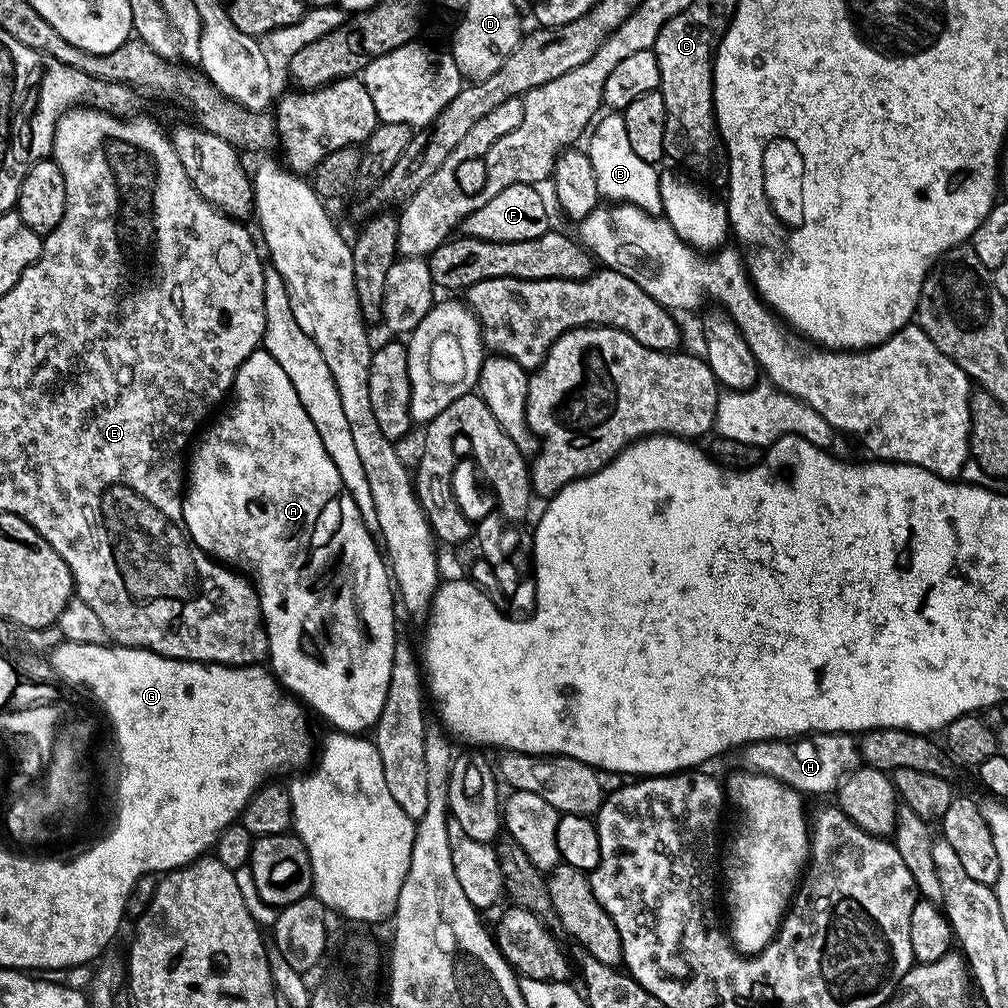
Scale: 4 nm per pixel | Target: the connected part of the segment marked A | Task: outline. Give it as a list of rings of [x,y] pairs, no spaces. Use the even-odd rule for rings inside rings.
[[[257,350],[242,362],[242,366],[236,372],[235,396],[236,401],[233,402],[232,409],[225,416],[217,415],[207,425],[208,436],[202,437],[197,442],[196,449],[194,449],[195,444],[191,449],[192,460],[190,456],[190,463],[186,468],[186,495],[183,497],[184,525],[188,527],[188,535],[203,552],[225,565],[239,566],[254,581],[256,593],[260,595],[260,615],[264,627],[268,629],[267,659],[272,660],[270,671],[280,681],[280,687],[297,697],[300,703],[311,709],[313,713],[316,711],[326,723],[332,724],[328,726],[335,731],[367,733],[367,728],[368,731],[375,729],[378,718],[382,714],[382,706],[386,702],[386,690],[390,686],[390,666],[398,639],[397,605],[394,603],[394,584],[390,579],[390,569],[373,533],[365,526],[356,503],[344,491],[338,466],[334,466],[330,454],[326,454],[326,446],[322,446],[322,438],[318,438],[318,430],[314,430],[314,422],[310,422],[310,414],[302,410],[302,402],[298,402],[298,394],[294,394],[294,385],[290,382],[290,378],[286,378],[286,370],[282,370],[282,366],[274,362],[270,353]]]

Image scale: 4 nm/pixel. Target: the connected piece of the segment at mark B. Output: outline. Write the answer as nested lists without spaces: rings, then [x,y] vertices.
[[[604,115],[595,121],[590,132],[592,141],[586,145],[588,157],[594,166],[594,178],[598,178],[601,197],[608,202],[633,204],[652,215],[659,215],[663,211],[663,202],[659,194],[660,172],[657,165],[642,162],[642,158],[638,158],[638,154],[630,150],[630,138],[626,138],[623,115]]]

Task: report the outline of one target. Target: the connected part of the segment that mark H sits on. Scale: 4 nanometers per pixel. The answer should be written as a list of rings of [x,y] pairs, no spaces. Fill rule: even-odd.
[[[817,732],[790,740],[759,740],[745,744],[738,756],[743,771],[774,778],[808,798],[835,793],[844,777],[862,764],[857,737],[846,732]]]

